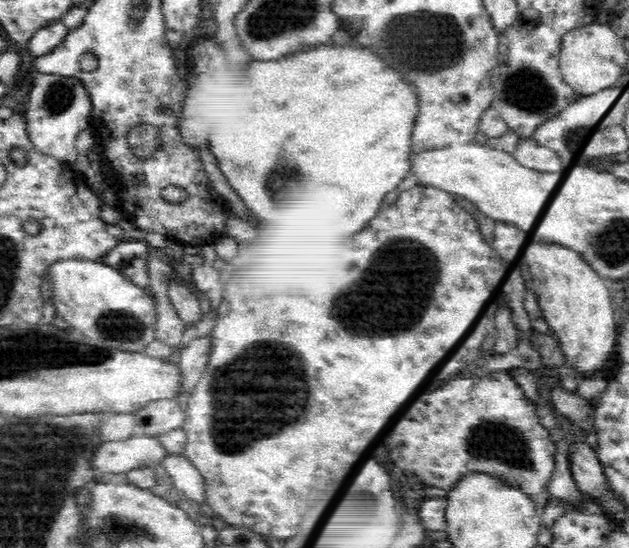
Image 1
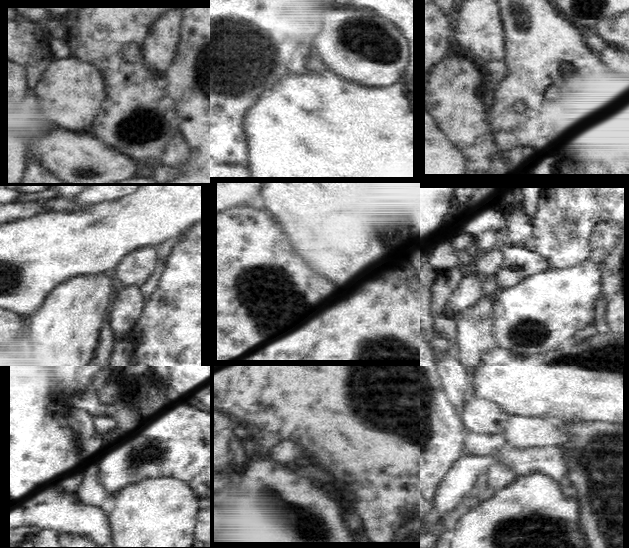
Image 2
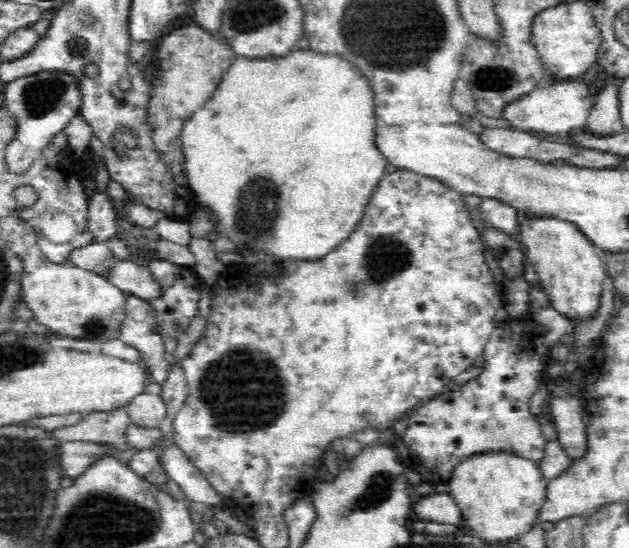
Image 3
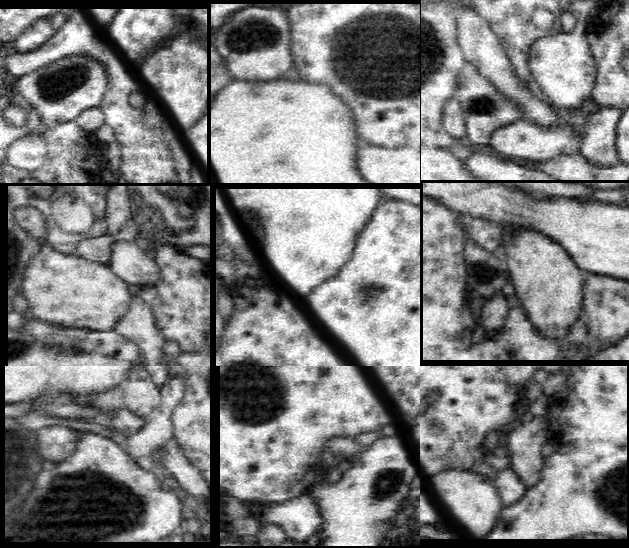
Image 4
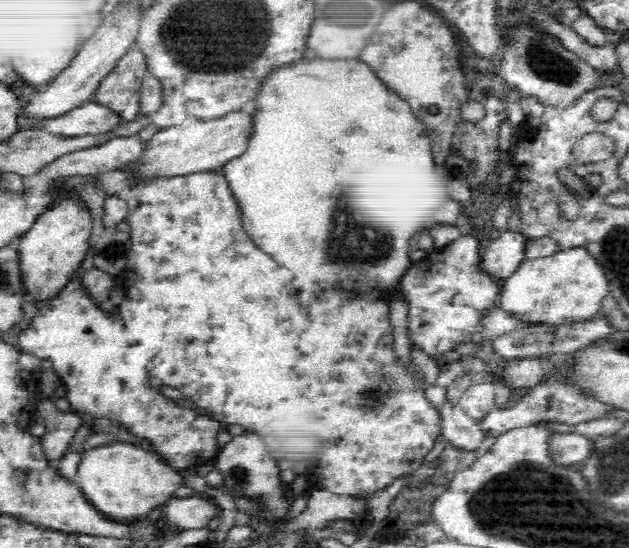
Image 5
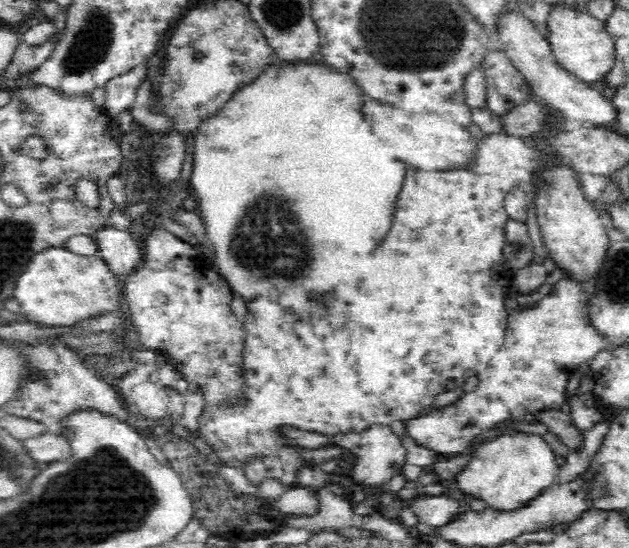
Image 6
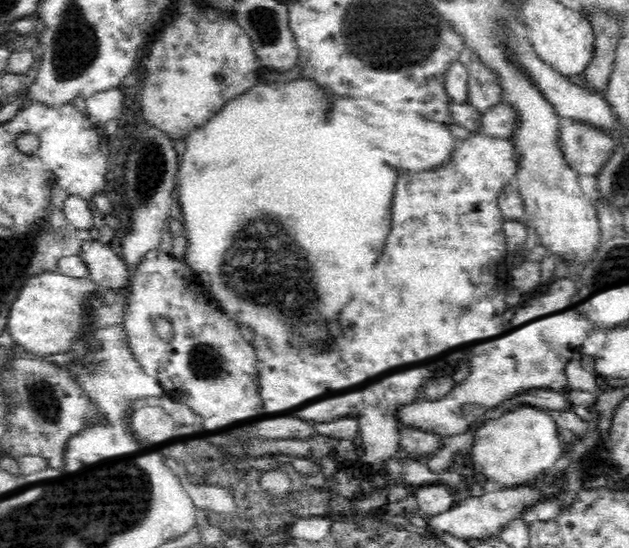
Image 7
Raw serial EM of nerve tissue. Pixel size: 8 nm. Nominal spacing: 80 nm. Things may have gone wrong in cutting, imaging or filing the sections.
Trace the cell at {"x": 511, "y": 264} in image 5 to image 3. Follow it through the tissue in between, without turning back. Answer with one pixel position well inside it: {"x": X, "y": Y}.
{"x": 135, "y": 280}

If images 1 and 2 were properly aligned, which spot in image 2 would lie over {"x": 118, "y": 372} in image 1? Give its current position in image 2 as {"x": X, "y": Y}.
{"x": 526, "y": 376}

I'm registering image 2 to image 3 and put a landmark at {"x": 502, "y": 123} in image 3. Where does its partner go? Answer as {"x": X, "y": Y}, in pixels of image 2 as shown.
{"x": 139, "y": 172}

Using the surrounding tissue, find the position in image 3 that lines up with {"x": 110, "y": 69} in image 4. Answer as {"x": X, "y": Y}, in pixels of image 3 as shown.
{"x": 94, "y": 71}

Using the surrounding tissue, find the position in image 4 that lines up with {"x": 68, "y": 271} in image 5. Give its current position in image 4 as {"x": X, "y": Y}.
{"x": 529, "y": 290}

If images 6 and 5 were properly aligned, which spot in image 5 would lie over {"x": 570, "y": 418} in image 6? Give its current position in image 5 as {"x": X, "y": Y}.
{"x": 58, "y": 418}

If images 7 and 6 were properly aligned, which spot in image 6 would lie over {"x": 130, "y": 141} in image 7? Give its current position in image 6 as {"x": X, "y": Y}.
{"x": 143, "y": 122}

